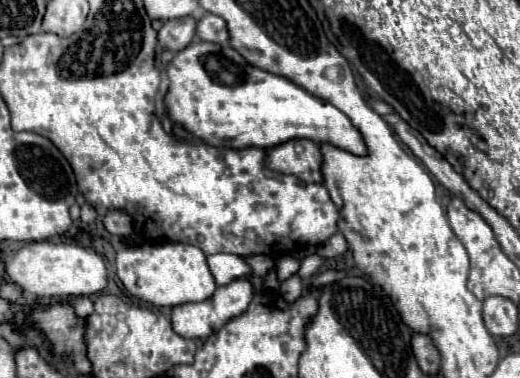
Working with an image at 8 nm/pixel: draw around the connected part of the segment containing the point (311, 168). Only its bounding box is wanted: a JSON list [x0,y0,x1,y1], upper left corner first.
[266,138,322,182]

